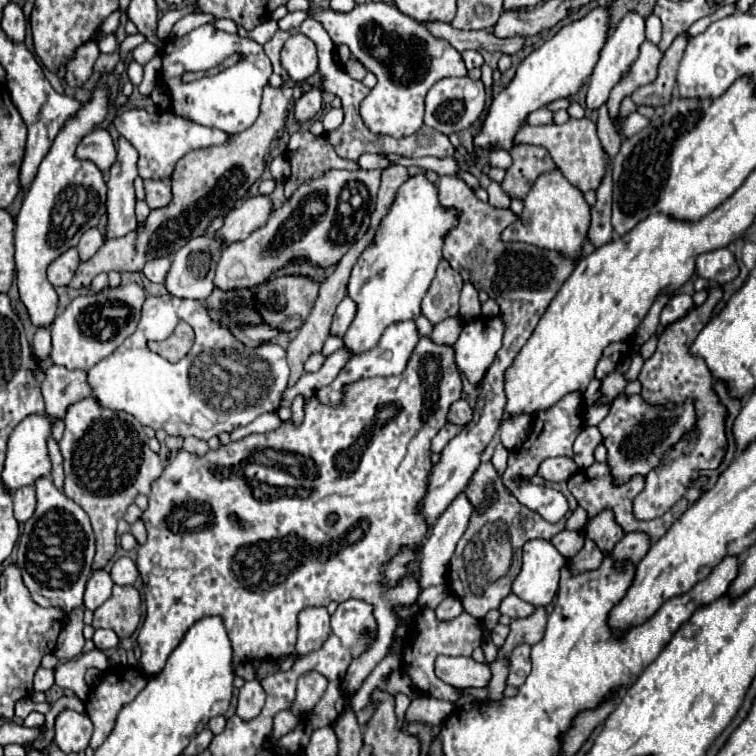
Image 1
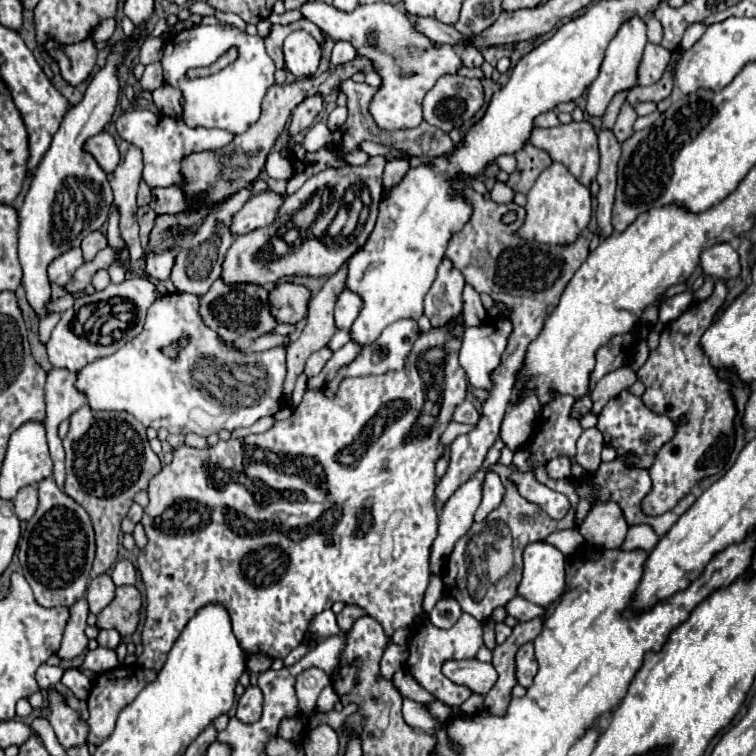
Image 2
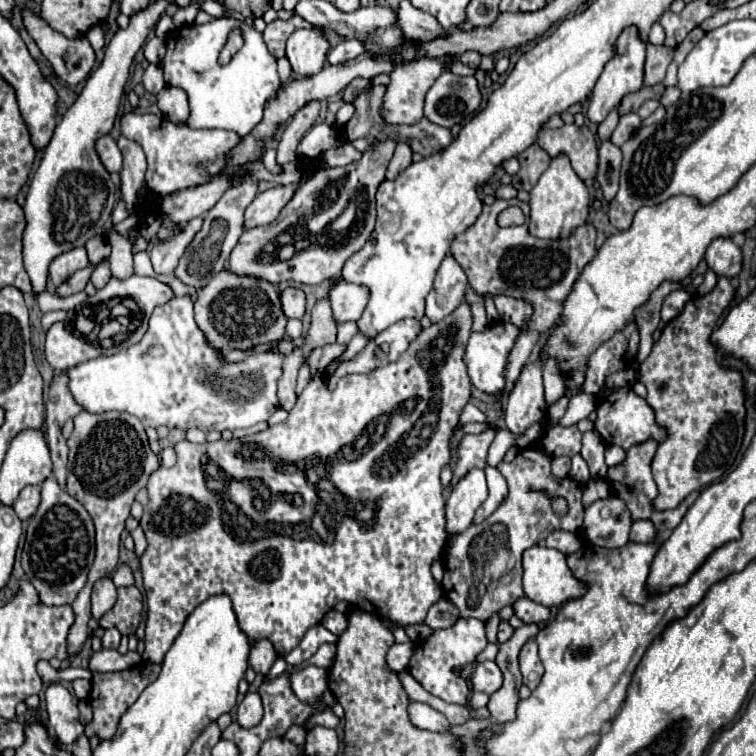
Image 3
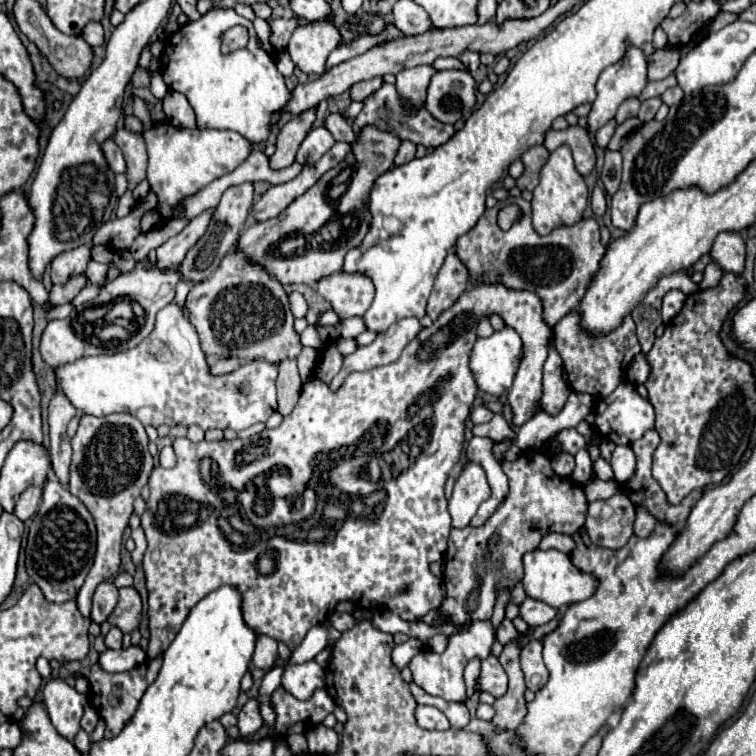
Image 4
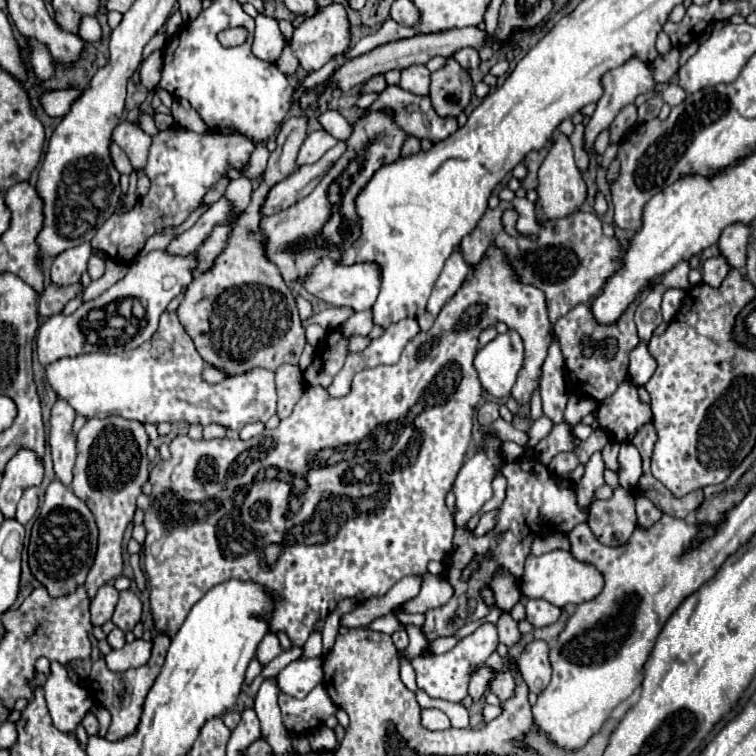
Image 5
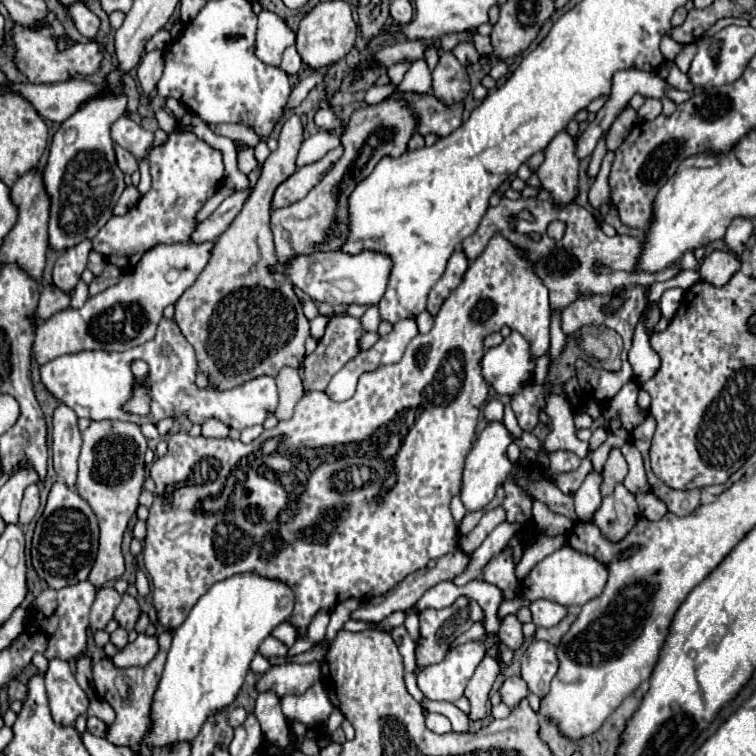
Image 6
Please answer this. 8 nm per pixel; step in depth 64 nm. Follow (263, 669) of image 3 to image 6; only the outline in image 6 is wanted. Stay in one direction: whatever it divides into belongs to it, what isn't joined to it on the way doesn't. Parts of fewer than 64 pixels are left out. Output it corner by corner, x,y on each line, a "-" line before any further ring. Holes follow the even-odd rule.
268,636
262,644
260,644
260,654
264,658
272,658
272,656
286,656
288,654
288,646
282,644
280,640
276,640
274,636

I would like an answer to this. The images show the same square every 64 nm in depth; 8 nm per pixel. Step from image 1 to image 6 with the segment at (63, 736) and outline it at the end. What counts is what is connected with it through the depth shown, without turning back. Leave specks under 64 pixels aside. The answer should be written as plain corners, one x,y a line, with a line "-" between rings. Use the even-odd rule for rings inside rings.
52,658
48,664
46,692
54,720
64,726
74,724
76,716
84,714
90,704
84,690
76,684
70,664
60,658

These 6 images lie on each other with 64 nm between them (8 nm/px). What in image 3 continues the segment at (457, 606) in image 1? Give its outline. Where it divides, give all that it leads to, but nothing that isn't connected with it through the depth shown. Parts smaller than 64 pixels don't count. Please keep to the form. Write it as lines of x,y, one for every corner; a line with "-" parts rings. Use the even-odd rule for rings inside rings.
438,600
430,610
428,610
428,616
426,616
426,624
430,628
450,628
454,622
458,620
456,616
456,606
454,604
448,604
448,600

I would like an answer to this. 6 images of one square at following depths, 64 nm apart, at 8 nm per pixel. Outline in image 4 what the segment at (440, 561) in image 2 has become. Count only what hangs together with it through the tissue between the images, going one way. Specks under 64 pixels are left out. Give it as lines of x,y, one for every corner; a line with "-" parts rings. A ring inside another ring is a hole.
466,464
454,484
454,494
448,502
454,528
466,528
476,514
478,506
490,498
486,472
480,464

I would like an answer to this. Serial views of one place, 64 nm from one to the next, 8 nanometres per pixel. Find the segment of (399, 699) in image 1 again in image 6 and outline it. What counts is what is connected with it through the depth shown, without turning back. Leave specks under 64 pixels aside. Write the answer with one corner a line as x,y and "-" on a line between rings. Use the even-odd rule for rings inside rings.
428,714
426,716
426,726
436,734
448,734
452,730
448,718
442,716
442,714

